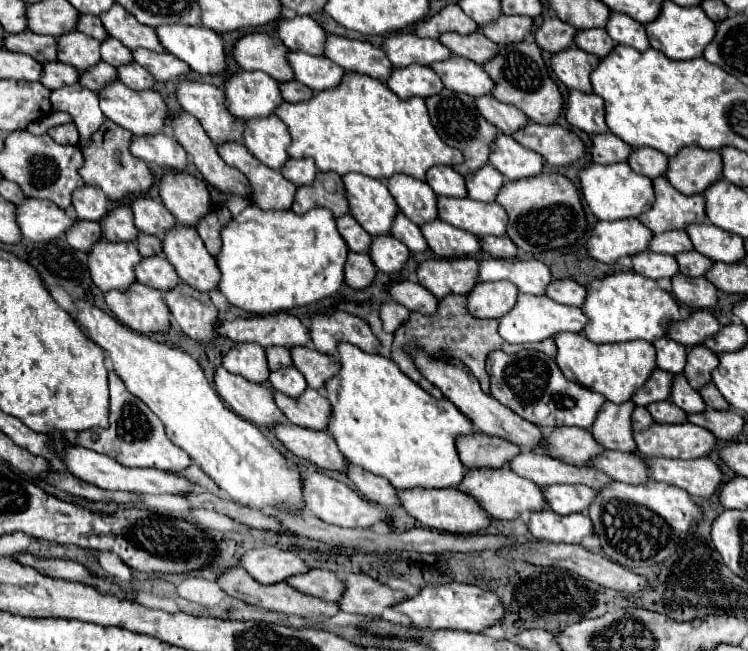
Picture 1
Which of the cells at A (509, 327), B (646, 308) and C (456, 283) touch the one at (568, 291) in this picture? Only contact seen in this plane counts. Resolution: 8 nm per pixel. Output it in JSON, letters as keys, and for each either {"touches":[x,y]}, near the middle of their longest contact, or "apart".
{"A":{"touches":[562,303]},"B":{"touches":[585,296]},"C":"apart"}

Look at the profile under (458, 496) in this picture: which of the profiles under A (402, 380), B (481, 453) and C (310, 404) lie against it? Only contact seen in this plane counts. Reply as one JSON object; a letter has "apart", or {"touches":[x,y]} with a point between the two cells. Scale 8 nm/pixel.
{"A":{"touches":[427,488]},"B":"apart","C":"apart"}

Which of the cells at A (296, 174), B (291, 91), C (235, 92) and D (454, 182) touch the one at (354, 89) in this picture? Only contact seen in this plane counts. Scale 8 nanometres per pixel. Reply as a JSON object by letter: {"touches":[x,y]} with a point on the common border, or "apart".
{"A":{"touches":[305,158]},"B":{"touches":[300,101]},"C":{"touches":[278,107]},"D":{"touches":[435,166]}}

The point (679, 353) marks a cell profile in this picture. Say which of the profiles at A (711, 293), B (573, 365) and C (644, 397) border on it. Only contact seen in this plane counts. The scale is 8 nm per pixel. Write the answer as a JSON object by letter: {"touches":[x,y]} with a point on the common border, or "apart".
{"A":"apart","B":{"touches":[655,355]},"C":{"touches":[666,371]}}

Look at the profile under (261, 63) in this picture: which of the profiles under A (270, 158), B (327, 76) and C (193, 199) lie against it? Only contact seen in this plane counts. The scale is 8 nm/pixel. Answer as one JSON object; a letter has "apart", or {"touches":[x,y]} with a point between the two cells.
{"A":"apart","B":{"touches":[290,65]},"C":"apart"}

